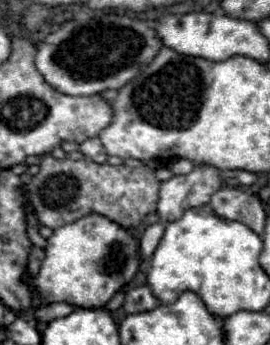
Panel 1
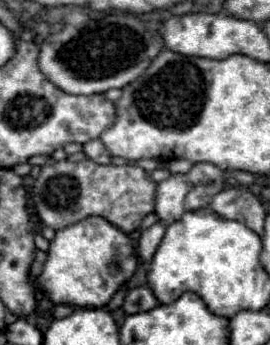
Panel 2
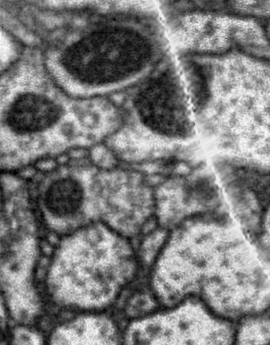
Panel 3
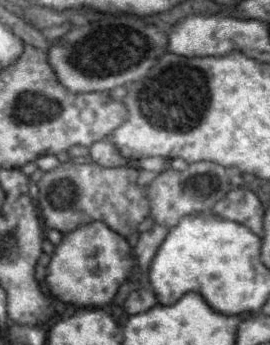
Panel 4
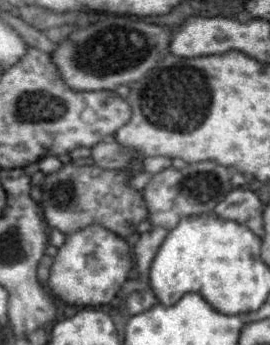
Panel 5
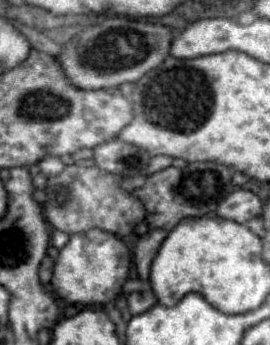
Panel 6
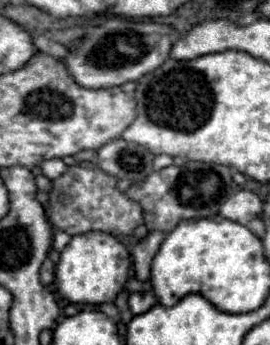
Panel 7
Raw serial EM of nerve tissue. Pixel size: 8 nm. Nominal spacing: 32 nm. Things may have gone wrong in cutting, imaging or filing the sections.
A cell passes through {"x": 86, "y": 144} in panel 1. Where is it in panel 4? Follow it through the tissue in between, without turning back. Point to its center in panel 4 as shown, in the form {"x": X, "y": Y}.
{"x": 103, "y": 153}

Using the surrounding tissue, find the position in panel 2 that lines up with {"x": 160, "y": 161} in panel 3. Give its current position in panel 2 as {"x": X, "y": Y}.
{"x": 158, "y": 157}

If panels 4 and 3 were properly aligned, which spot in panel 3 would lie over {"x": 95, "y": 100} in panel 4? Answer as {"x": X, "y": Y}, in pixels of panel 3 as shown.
{"x": 97, "y": 104}

